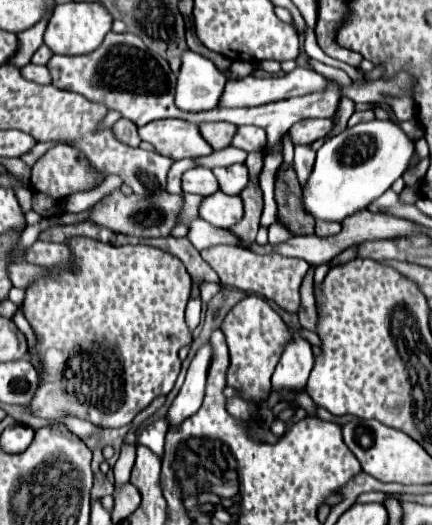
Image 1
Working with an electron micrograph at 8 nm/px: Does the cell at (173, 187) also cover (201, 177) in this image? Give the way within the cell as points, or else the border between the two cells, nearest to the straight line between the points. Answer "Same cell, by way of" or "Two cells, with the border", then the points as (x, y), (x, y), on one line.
Two cells, with the border (183, 194), (182, 177), (184, 176), (184, 173), (200, 165)

